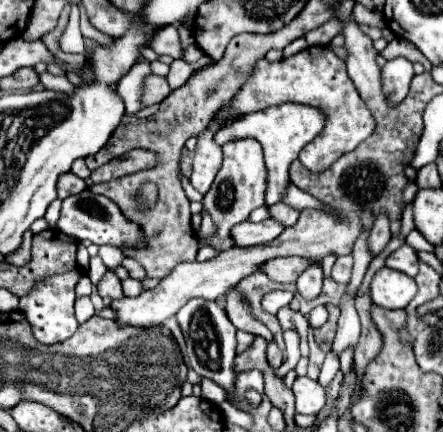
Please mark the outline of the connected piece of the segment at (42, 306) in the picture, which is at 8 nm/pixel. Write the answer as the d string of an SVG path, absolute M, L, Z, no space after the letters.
M76 268L76 270L66 272L66 274L44 278L42 282L38 282L32 288L30 294L20 298L20 312L24 312L24 316L30 322L32 332L34 332L38 342L56 344L56 342L62 342L62 340L70 338L76 332L78 320L74 316L74 300L76 300L74 286L76 286L80 276L82 276L82 272Z

